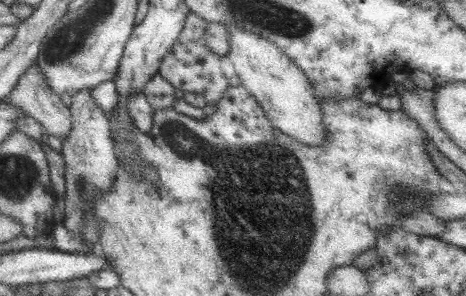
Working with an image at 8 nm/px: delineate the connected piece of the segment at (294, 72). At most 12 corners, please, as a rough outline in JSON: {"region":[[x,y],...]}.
{"region":[[235,24],[227,56],[272,124],[329,139],[308,74],[269,38]]}

